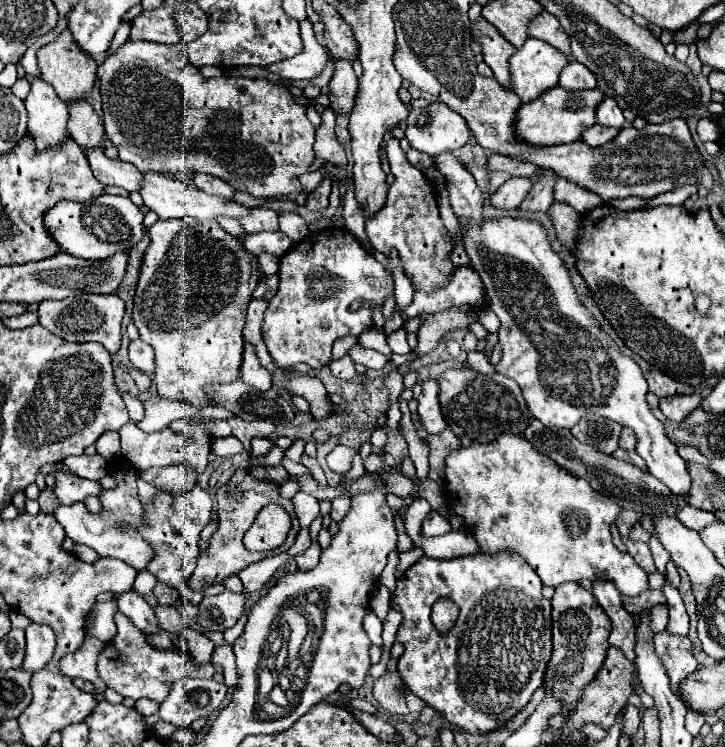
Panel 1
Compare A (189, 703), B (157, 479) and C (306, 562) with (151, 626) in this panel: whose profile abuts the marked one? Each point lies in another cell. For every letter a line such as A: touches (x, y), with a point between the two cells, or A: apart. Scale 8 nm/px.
A: apart
B: apart
C: apart

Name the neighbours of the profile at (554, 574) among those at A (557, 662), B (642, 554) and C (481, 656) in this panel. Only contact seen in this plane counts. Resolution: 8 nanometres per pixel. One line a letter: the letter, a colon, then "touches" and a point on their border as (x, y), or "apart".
A: touches (567, 582)
B: touches (638, 563)
C: touches (522, 558)

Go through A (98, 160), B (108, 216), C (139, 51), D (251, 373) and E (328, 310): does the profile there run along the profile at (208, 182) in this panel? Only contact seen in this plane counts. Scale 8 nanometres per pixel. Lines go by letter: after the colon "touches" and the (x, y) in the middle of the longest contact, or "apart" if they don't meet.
A: apart
B: apart
C: touches (215, 176)
D: apart
E: apart

